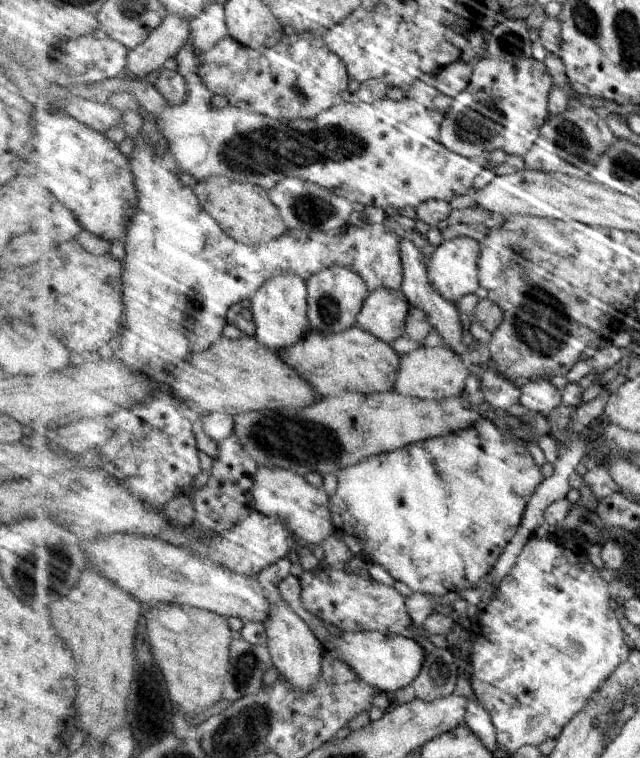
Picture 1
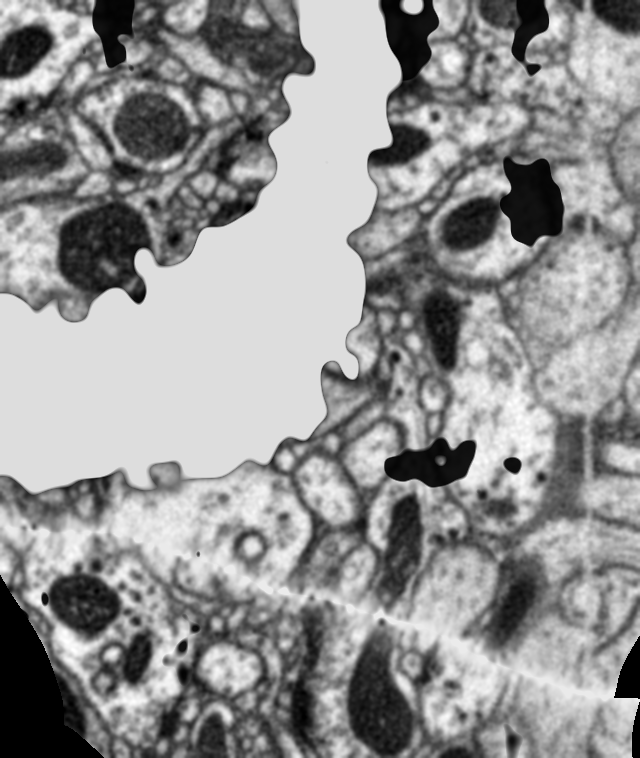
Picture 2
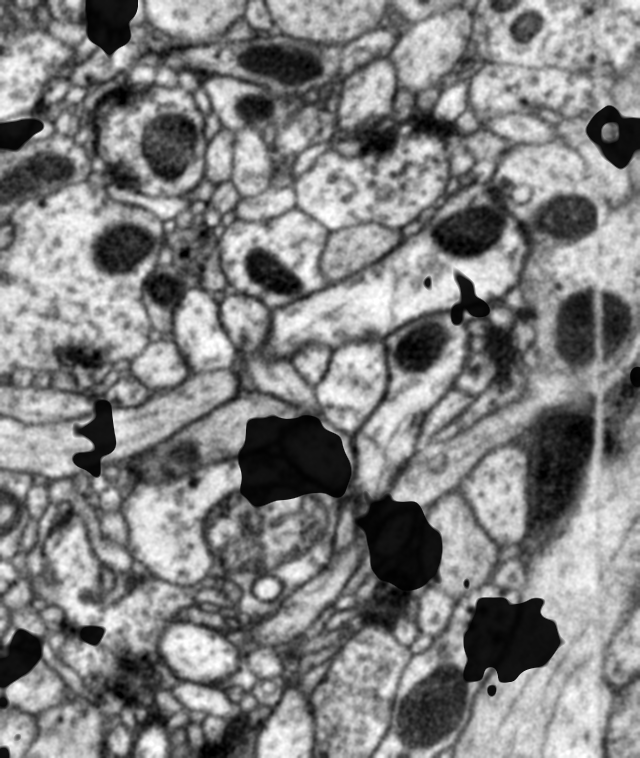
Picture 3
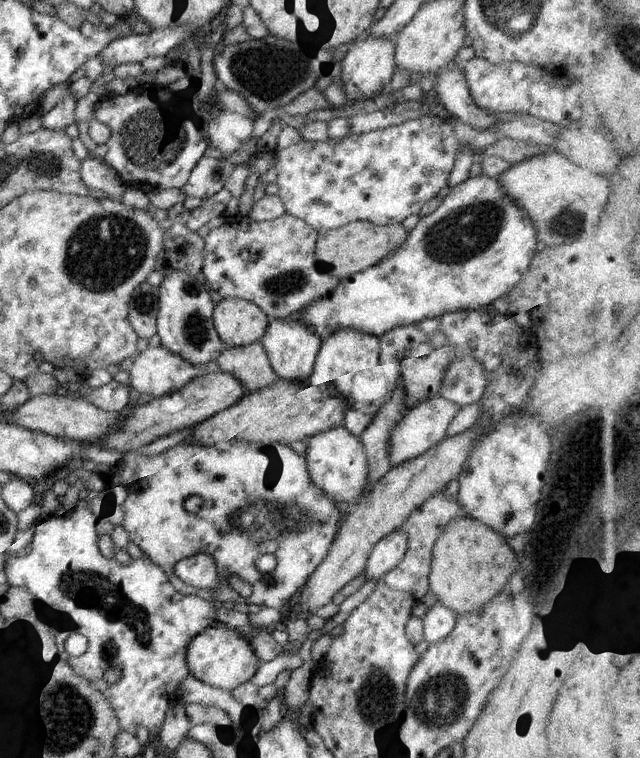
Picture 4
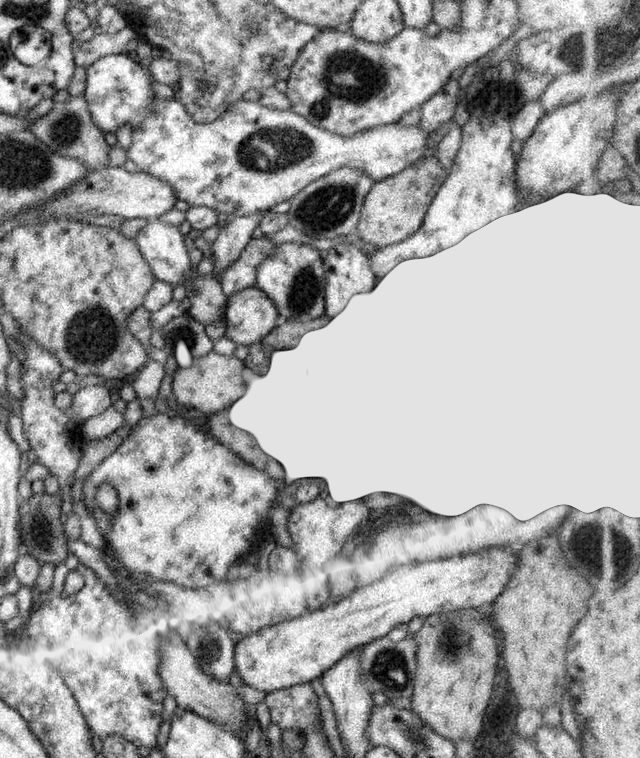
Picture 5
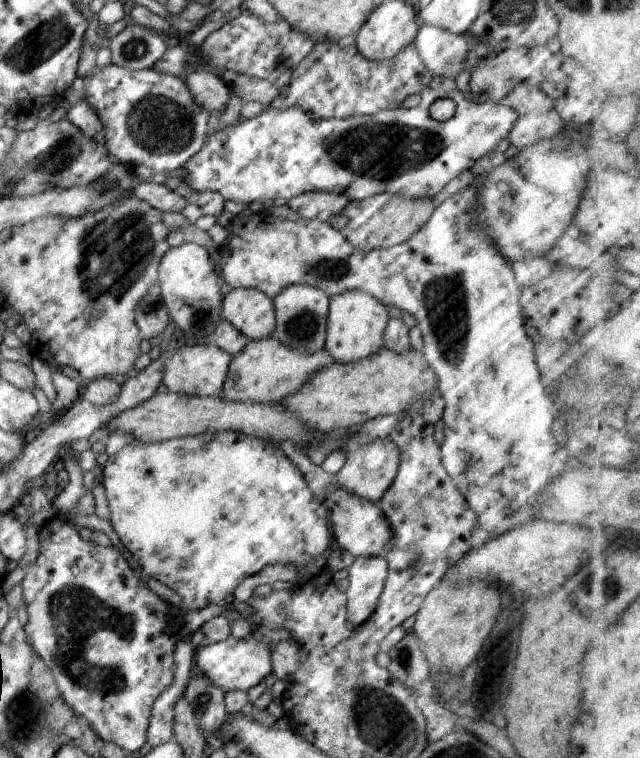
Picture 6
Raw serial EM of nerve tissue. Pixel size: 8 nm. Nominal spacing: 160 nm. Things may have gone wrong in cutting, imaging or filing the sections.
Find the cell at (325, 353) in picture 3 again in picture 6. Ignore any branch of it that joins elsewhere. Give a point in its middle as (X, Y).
(300, 312)

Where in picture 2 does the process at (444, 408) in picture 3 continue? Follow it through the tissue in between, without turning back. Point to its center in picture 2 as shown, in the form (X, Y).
(368, 460)

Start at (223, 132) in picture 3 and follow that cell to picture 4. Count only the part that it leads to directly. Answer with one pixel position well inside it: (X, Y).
(207, 177)

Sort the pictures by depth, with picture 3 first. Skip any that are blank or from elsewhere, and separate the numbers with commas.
3, 4, 2, 6, 1, 5

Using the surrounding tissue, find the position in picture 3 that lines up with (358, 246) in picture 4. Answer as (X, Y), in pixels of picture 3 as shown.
(368, 242)

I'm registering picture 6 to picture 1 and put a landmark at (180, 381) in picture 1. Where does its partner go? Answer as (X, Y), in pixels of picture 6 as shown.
(459, 381)

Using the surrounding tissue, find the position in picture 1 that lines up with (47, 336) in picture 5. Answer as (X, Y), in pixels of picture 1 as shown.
(584, 334)

